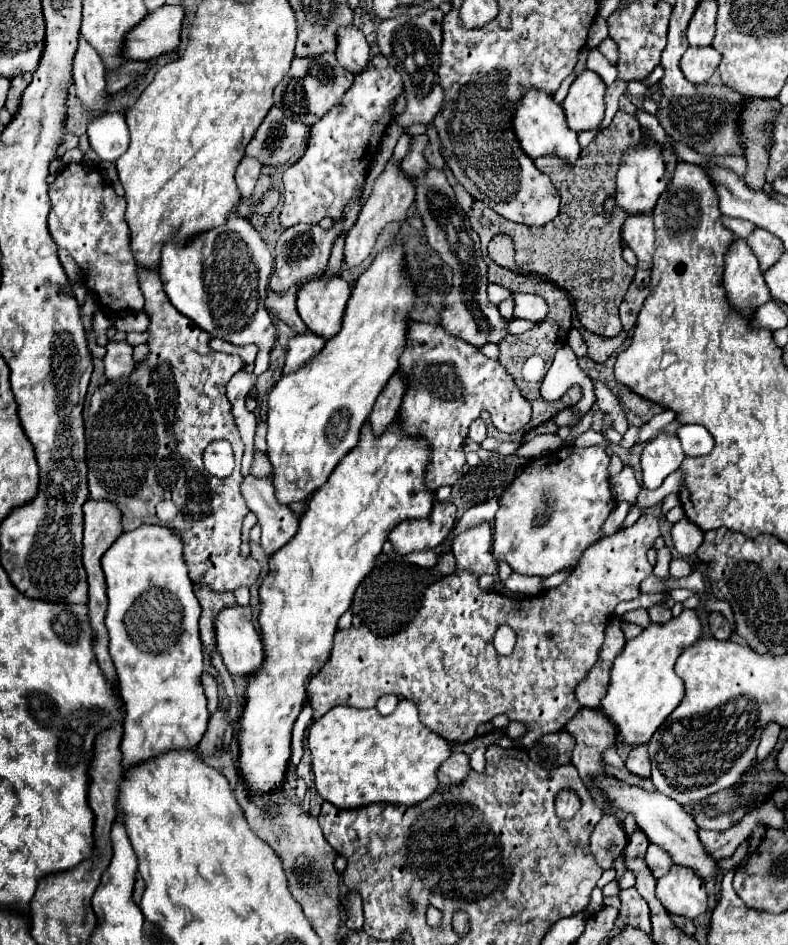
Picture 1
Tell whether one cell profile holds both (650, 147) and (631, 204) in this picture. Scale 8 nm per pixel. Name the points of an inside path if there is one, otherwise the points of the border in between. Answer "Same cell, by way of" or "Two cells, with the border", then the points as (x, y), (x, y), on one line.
Same cell, by way of (648, 202)

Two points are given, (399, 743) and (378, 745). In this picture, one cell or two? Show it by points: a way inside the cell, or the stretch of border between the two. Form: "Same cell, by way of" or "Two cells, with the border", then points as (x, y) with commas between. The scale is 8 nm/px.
Same cell, by way of (389, 747)

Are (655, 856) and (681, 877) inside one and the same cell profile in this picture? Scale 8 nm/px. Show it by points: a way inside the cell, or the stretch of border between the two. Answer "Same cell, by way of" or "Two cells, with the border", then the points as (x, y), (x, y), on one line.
Two cells, with the border (658, 879), (661, 878), (661, 876), (665, 876), (665, 874), (669, 872), (671, 866), (674, 863)

